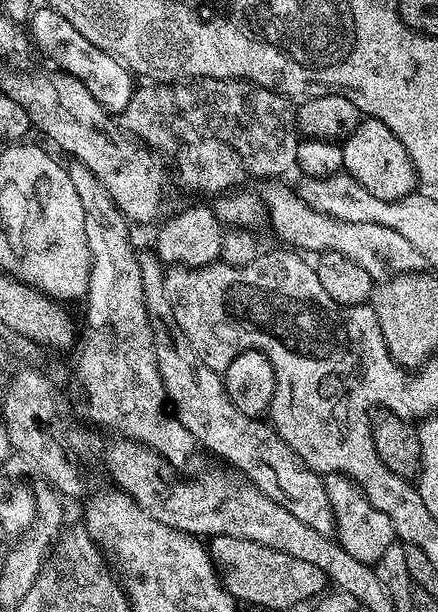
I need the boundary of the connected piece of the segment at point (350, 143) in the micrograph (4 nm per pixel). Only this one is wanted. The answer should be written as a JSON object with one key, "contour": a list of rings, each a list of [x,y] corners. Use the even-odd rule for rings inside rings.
{"contour":[[[376,117],[360,120],[359,125],[342,142],[343,168],[369,195],[381,201],[399,201],[410,197],[417,189],[417,174],[401,139]]]}

